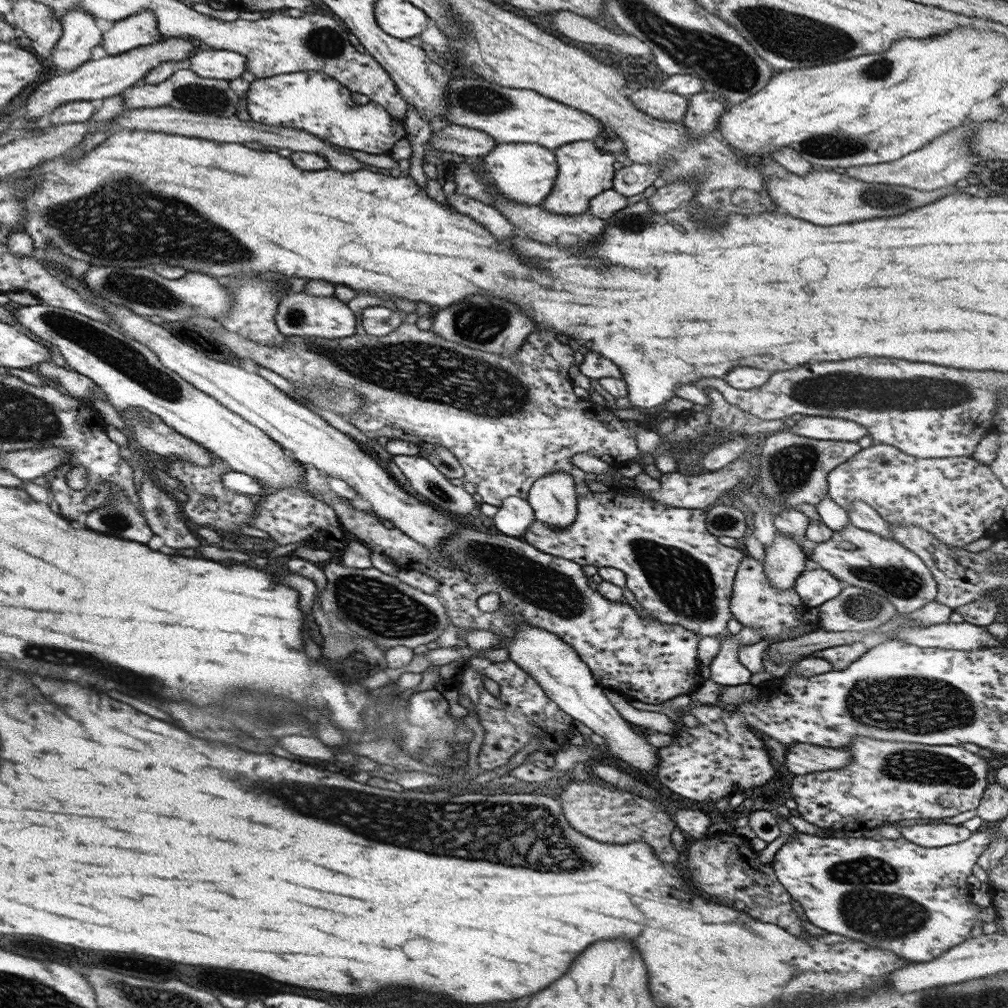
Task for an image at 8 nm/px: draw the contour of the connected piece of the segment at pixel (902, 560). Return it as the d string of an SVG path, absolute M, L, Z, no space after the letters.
M849 524L843 531L832 533L829 540L819 542L811 550L811 559L816 568L823 569L831 576L839 579L839 582L848 586L855 586L862 590L869 590L878 596L883 596L894 606L897 614L909 614L932 602L936 598L936 585L931 572L917 554L907 550L905 546L899 544L894 539L883 538L877 534L871 534L862 529L854 528Z

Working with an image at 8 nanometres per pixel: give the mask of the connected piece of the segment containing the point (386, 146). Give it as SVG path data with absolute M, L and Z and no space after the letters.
M301 71L255 79L248 84L244 97L252 122L297 128L341 148L387 154L398 140L404 139L404 124L399 118L391 117L373 101L356 104L349 94L350 90L323 72Z

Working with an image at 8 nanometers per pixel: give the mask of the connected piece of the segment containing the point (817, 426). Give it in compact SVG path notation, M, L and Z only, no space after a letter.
M803 416L792 427L786 429L789 433L805 438L841 442L856 442L862 436L868 435L865 427L856 422L824 416Z

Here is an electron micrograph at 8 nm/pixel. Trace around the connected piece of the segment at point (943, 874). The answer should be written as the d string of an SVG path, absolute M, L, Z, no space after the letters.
M986 825L959 843L939 848L923 848L903 837L873 840L869 834L860 838L837 838L795 831L781 844L769 865L813 926L891 952L907 962L928 962L968 940L977 924L996 923L998 918L992 908L975 907L969 897L972 887L966 880L977 856L989 842L991 831Z

